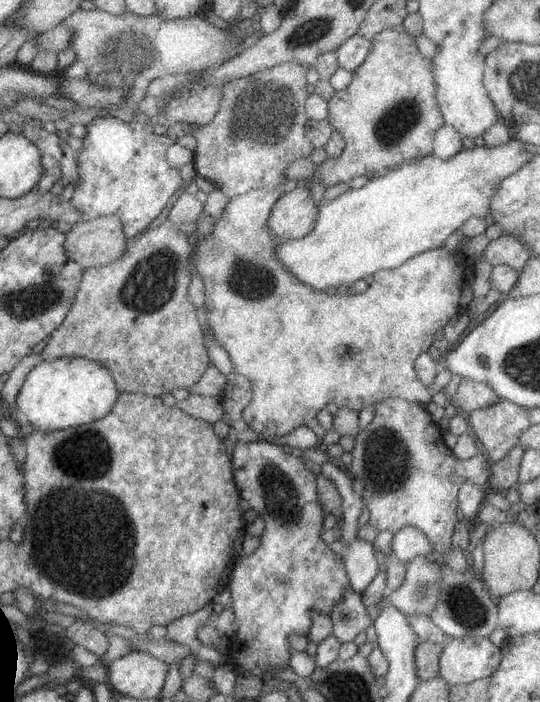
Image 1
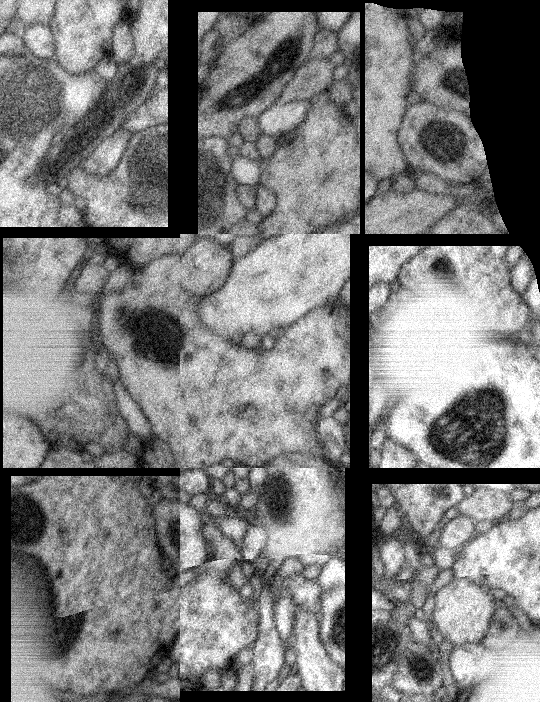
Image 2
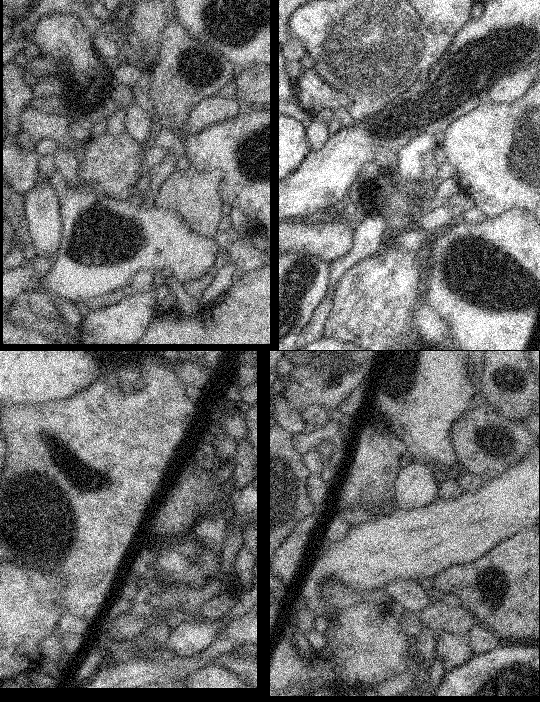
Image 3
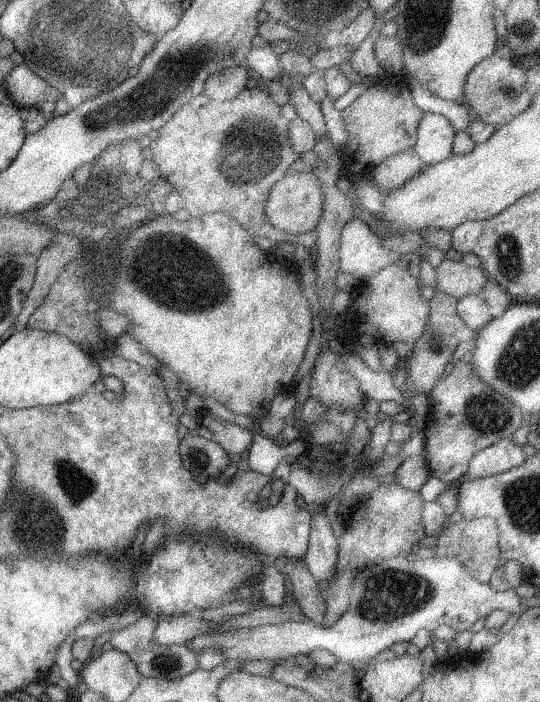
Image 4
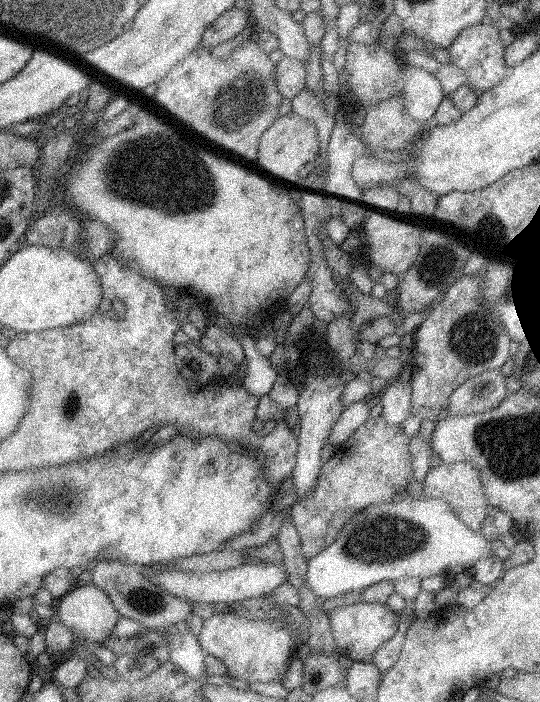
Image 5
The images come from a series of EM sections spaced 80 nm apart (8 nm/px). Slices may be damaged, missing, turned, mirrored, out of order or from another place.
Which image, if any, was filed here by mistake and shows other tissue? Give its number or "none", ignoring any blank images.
none

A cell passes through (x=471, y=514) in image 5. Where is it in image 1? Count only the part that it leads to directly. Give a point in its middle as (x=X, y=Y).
(x=510, y=556)

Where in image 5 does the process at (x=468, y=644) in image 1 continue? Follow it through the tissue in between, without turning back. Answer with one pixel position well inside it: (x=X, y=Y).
(x=359, y=630)

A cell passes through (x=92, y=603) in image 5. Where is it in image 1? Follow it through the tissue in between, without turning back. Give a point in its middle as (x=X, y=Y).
(x=138, y=675)

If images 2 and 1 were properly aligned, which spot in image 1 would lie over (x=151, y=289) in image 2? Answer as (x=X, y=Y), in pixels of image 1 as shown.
(x=234, y=225)

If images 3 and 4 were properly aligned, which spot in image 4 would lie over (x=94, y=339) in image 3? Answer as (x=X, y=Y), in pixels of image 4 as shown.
(x=375, y=695)

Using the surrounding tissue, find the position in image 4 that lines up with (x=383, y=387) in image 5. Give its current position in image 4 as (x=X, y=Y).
(x=394, y=451)

